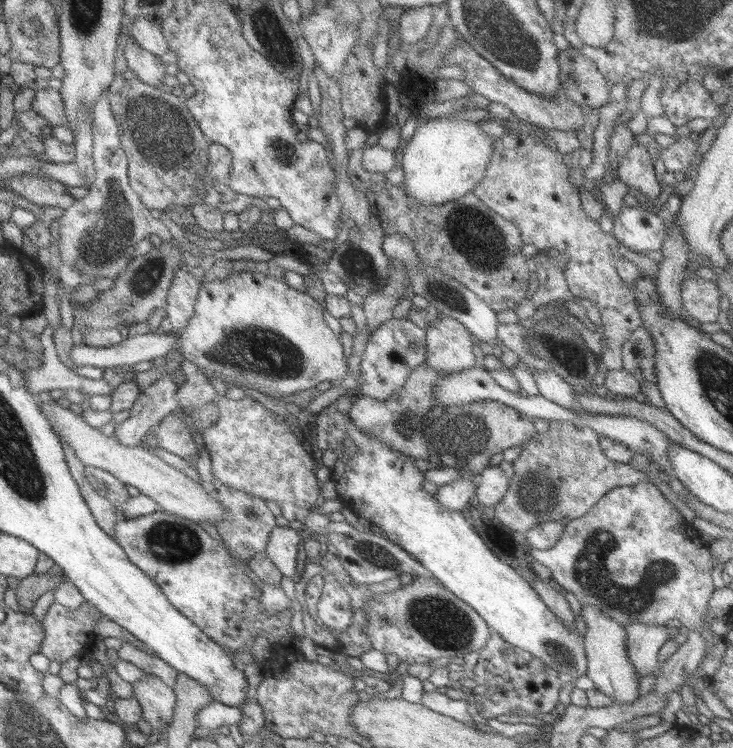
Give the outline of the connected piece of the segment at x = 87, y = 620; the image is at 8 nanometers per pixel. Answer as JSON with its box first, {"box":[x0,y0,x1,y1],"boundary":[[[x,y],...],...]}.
{"box":[38,602,100,665],"boundary":[[[85,602],[72,612],[59,604],[52,603],[45,610],[45,616],[40,622],[43,638],[38,653],[47,658],[48,661],[55,661],[61,665],[65,660],[75,656],[76,650],[83,650],[81,647],[95,640],[93,628],[99,617],[100,613]]]}

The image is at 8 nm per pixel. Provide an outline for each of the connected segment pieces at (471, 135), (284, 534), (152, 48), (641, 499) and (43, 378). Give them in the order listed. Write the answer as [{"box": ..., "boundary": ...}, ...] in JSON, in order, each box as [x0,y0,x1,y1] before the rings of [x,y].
[{"box":[399,115,495,206],"boundary":[[[460,115],[418,124],[401,152],[403,182],[399,186],[409,201],[420,206],[435,206],[470,193],[481,181],[495,139],[485,135],[478,126],[480,122],[461,120]]]},{"box":[264,527,300,578],"boundary":[[[274,527],[268,535],[264,556],[285,578],[295,577],[295,557],[300,537],[288,527]]]},{"box":[127,16,168,57],"boundary":[[[137,16],[130,21],[127,30],[134,44],[153,57],[160,57],[168,52],[168,43],[164,40],[157,21],[147,16]]]},{"box":[531,482,714,630],"boundary":[[[639,482],[634,485],[618,486],[608,490],[584,516],[577,517],[563,526],[563,531],[559,539],[546,550],[532,550],[531,558],[549,570],[550,580],[557,583],[563,591],[570,592],[575,596],[581,607],[592,607],[604,616],[615,620],[617,624],[625,627],[633,622],[639,624],[649,624],[649,626],[667,626],[671,620],[680,622],[680,626],[685,626],[688,630],[699,630],[701,628],[701,618],[706,614],[706,605],[709,601],[710,595],[713,593],[714,586],[712,585],[710,574],[712,572],[712,563],[710,560],[710,553],[707,545],[701,542],[697,531],[691,527],[691,524],[686,522],[684,518],[675,510],[673,504],[669,503],[661,492],[652,483]]]},{"box":[23,325,113,397],"boundary":[[[47,325],[38,339],[43,359],[41,366],[23,373],[23,383],[27,387],[25,391],[29,391],[29,394],[35,396],[50,390],[65,391],[66,388],[73,388],[88,397],[92,394],[110,395],[113,392],[113,388],[102,378],[89,379],[79,376],[61,362],[54,349],[51,327]]]}]

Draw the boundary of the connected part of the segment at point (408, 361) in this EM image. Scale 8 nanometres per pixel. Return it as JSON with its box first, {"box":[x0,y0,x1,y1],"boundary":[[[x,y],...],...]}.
{"box":[359,317,425,400],"boundary":[[[391,317],[371,332],[364,344],[359,368],[360,394],[375,400],[387,400],[392,393],[403,386],[407,375],[425,360],[424,330],[417,328],[407,318]]]}

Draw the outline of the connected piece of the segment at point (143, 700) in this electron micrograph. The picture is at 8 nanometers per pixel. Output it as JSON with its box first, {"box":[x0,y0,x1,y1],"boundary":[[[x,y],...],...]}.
{"box":[132,675,175,732],"boundary":[[[145,675],[132,686],[132,696],[141,706],[141,716],[149,724],[150,732],[165,730],[173,714],[175,695],[171,688],[157,678]]]}

